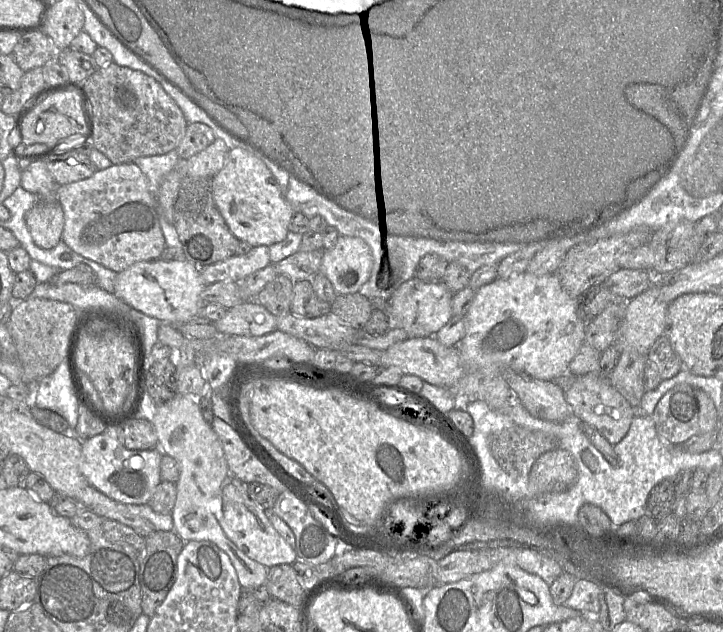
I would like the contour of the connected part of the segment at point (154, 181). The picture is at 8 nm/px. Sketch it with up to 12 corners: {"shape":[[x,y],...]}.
{"shape":[[177,150],[140,157],[141,169],[157,198],[161,182],[179,167]]}

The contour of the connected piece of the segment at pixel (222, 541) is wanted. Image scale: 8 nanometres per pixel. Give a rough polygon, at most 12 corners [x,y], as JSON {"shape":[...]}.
{"shape":[[195,396],[156,406],[158,448],[180,467],[173,531],[229,557],[242,587],[268,568],[225,535],[210,501],[230,474]]}

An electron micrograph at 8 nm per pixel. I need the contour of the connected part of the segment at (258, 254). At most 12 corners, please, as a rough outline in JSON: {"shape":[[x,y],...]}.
{"shape":[[269,247],[199,268],[206,285],[240,283],[271,264]]}

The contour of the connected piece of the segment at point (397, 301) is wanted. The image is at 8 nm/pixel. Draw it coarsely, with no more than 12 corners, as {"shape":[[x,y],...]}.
{"shape":[[414,277],[386,300],[389,330],[435,336],[452,317],[442,281]]}

